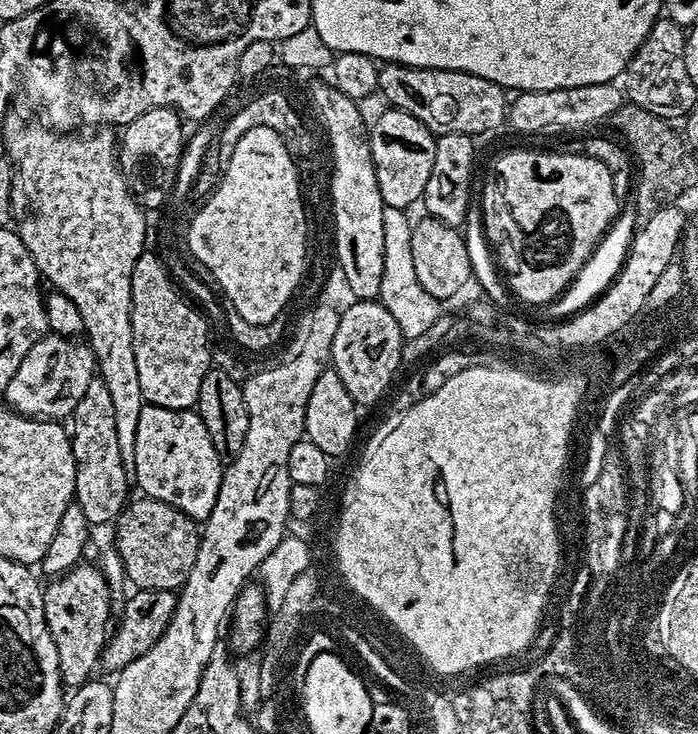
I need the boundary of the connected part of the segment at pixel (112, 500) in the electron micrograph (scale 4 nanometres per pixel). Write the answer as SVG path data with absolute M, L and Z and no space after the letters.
M94 378L90 386L86 386L86 394L82 394L70 417L70 435L76 463L74 502L82 506L82 514L86 514L89 525L111 525L129 503L130 478L126 466L122 466L122 450L118 450L118 434L114 427L114 405L110 390L106 390L106 382Z

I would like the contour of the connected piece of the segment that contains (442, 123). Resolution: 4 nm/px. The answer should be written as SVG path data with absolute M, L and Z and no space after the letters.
M381 63L377 70L378 92L384 95L393 108L400 108L406 114L418 118L436 136L446 134L466 134L479 138L483 132L492 132L495 128L505 127L510 103L505 89L486 78L478 78L474 74L466 74L458 70L442 70L441 68L411 68L405 64Z

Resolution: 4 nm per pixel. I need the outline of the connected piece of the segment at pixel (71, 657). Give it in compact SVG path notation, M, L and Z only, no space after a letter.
M81 562L69 572L49 579L44 593L44 613L50 638L58 650L60 679L69 689L93 679L100 662L100 652L110 632L108 615L112 612L113 589L95 563Z

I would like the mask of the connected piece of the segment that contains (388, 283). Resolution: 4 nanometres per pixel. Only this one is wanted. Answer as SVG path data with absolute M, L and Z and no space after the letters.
M385 207L382 214L382 242L384 257L382 258L382 286L378 297L380 303L390 310L394 322L398 322L398 330L405 340L425 334L430 326L438 320L442 313L441 301L434 298L418 282L418 274L414 271L414 258L410 251L410 234L413 221L408 220L409 213L403 208Z

